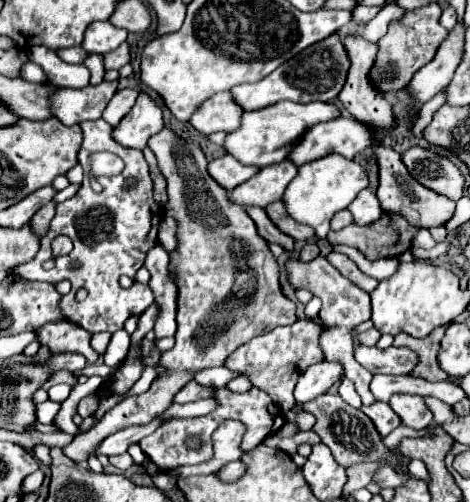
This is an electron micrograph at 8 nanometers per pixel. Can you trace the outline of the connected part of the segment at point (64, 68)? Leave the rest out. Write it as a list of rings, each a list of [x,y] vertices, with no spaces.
[[[44,46],[28,48],[26,54],[32,62],[40,64],[46,76],[50,78],[50,84],[60,84],[64,88],[82,88],[88,86],[88,70],[82,64],[66,64],[62,62],[54,50],[48,50]]]

